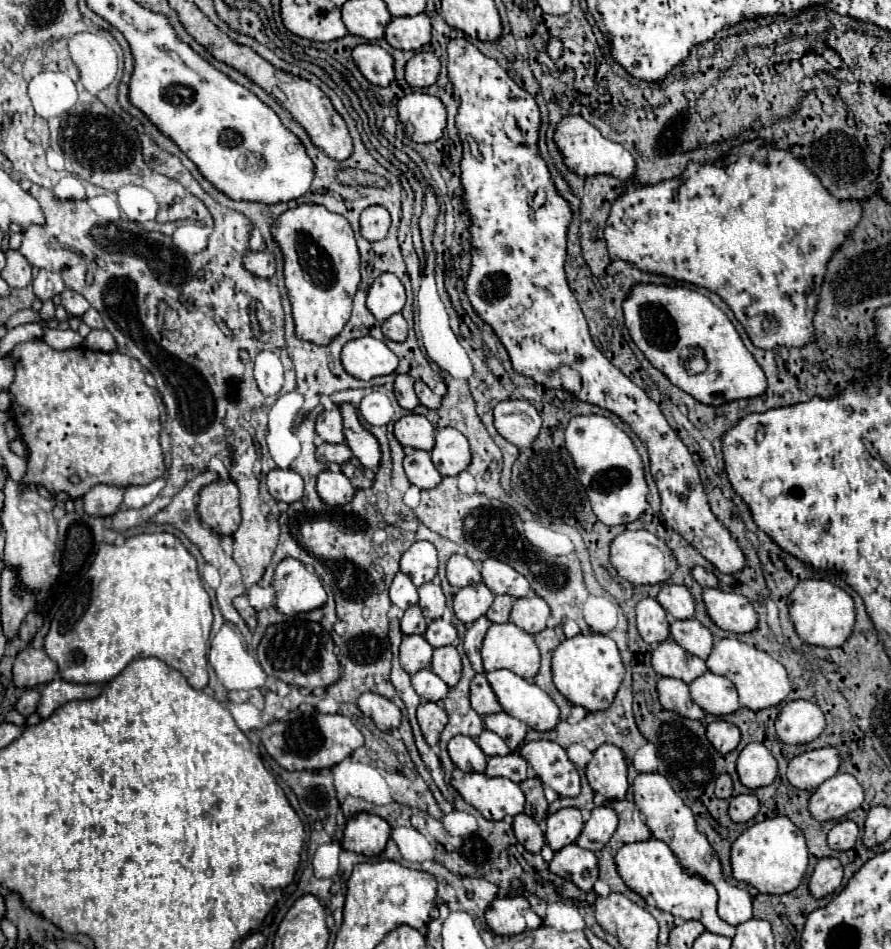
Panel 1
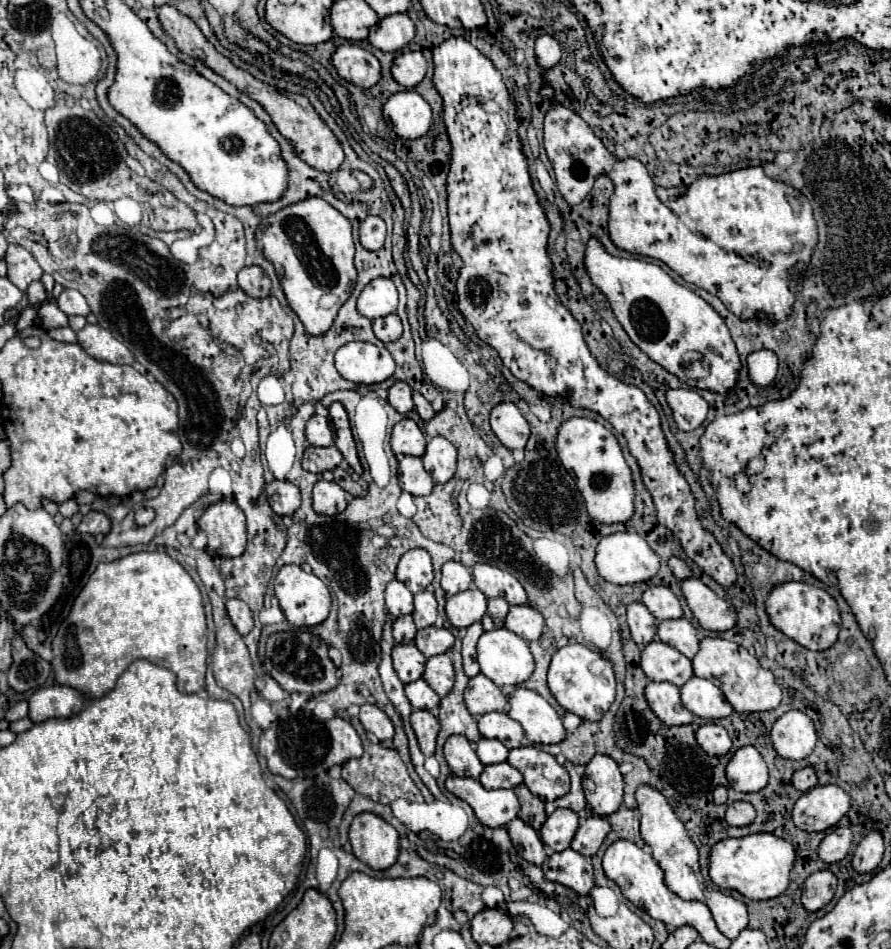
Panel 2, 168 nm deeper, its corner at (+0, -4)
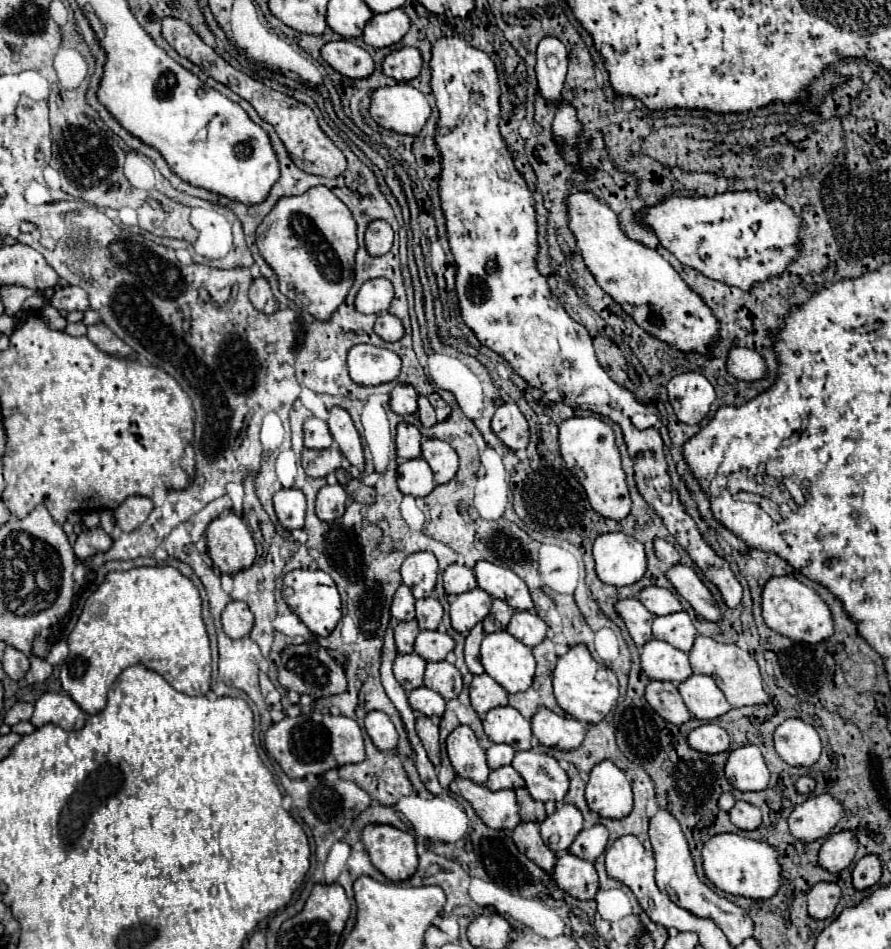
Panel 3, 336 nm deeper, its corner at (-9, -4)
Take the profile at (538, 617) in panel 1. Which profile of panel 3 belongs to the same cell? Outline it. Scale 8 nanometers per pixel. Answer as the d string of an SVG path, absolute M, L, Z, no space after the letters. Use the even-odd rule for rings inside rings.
M514 611L506 631L528 647L536 647L544 641L548 625L534 611Z

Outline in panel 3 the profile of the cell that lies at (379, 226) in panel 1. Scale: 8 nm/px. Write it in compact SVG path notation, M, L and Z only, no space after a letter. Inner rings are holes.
M372 221L366 229L366 251L372 257L388 253L392 247L392 237L394 231L386 221Z

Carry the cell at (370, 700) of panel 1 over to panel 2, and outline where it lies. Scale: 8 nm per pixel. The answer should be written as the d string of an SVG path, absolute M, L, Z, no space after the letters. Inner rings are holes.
M363 705L361 707L361 725L373 733L379 741L385 741L385 739L391 739L395 735L395 729L393 729L393 723L389 721L389 717L377 707L377 705Z

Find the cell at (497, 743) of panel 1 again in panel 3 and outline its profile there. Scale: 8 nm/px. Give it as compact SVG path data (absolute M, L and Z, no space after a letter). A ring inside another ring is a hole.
M500 743L500 745L492 745L488 751L486 751L486 757L488 757L488 767L490 769L498 769L498 767L504 767L504 765L510 765L512 759L514 759L514 749L506 743Z

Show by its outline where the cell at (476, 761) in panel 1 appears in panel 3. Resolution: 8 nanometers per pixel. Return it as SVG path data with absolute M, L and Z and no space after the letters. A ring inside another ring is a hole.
M458 725L458 729L450 733L446 739L446 753L458 777L470 779L478 785L488 779L490 769L486 765L486 753L468 725Z

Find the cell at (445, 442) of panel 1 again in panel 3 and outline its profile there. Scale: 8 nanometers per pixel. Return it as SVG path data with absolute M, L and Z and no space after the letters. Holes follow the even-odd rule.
M424 439L422 441L422 457L434 471L436 483L448 483L454 479L458 471L458 455L456 451L440 439Z

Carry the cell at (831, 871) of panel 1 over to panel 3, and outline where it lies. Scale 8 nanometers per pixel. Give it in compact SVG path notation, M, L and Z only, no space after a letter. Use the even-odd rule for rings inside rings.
M818 883L808 893L808 915L812 919L826 919L834 913L840 901L840 887L836 883Z

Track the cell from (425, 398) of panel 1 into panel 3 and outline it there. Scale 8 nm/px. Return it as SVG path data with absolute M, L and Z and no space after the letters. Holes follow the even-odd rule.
M418 397L418 419L424 427L432 427L436 425L436 413L434 407L430 405L430 401L426 397Z

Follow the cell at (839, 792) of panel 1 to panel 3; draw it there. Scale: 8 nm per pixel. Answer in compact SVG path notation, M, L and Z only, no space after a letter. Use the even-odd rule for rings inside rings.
M828 793L808 797L788 817L788 829L800 841L812 843L828 837L842 817L842 805Z

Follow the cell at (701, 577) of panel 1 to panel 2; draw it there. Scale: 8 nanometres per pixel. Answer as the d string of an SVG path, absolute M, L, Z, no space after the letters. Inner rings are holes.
M677 557L669 559L669 567L671 567L671 571L673 571L673 575L675 575L677 579L689 579L689 577L693 577L691 567L689 567L683 559L677 559Z

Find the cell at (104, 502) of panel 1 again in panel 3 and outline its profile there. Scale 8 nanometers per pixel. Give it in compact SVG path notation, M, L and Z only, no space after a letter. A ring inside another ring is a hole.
M94 527L94 529L86 529L78 535L76 543L74 543L74 555L76 559L88 559L94 557L98 553L104 553L106 549L110 549L112 545L112 537L106 535L102 531L102 527Z

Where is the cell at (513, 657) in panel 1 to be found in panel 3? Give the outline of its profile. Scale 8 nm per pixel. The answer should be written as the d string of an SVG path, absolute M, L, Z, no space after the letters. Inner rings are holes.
M496 631L482 639L482 665L510 695L526 691L536 669L532 649L516 641L508 631Z

